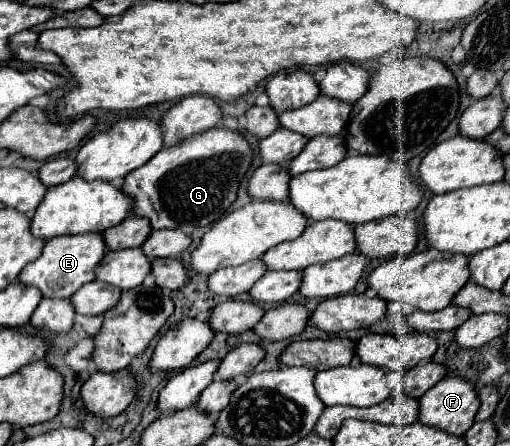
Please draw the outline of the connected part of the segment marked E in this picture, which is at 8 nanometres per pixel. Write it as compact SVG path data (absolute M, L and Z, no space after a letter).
M78 234L78 236L56 236L46 240L40 258L30 262L18 276L24 286L34 286L44 298L70 298L80 286L94 280L94 268L106 254L102 234Z

